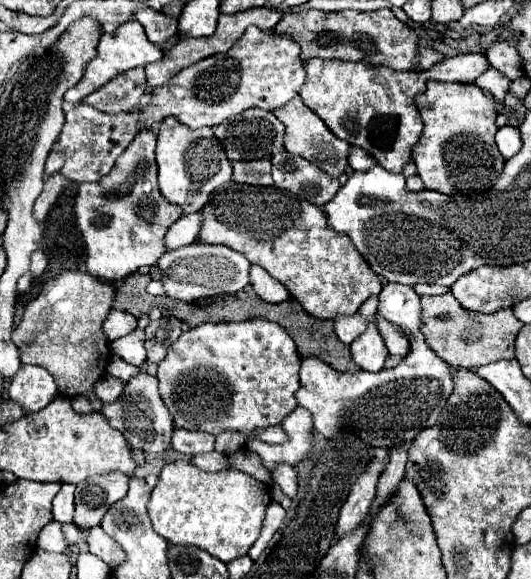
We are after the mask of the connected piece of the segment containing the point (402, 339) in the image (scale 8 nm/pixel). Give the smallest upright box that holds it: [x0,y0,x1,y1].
[377,315,409,357]

